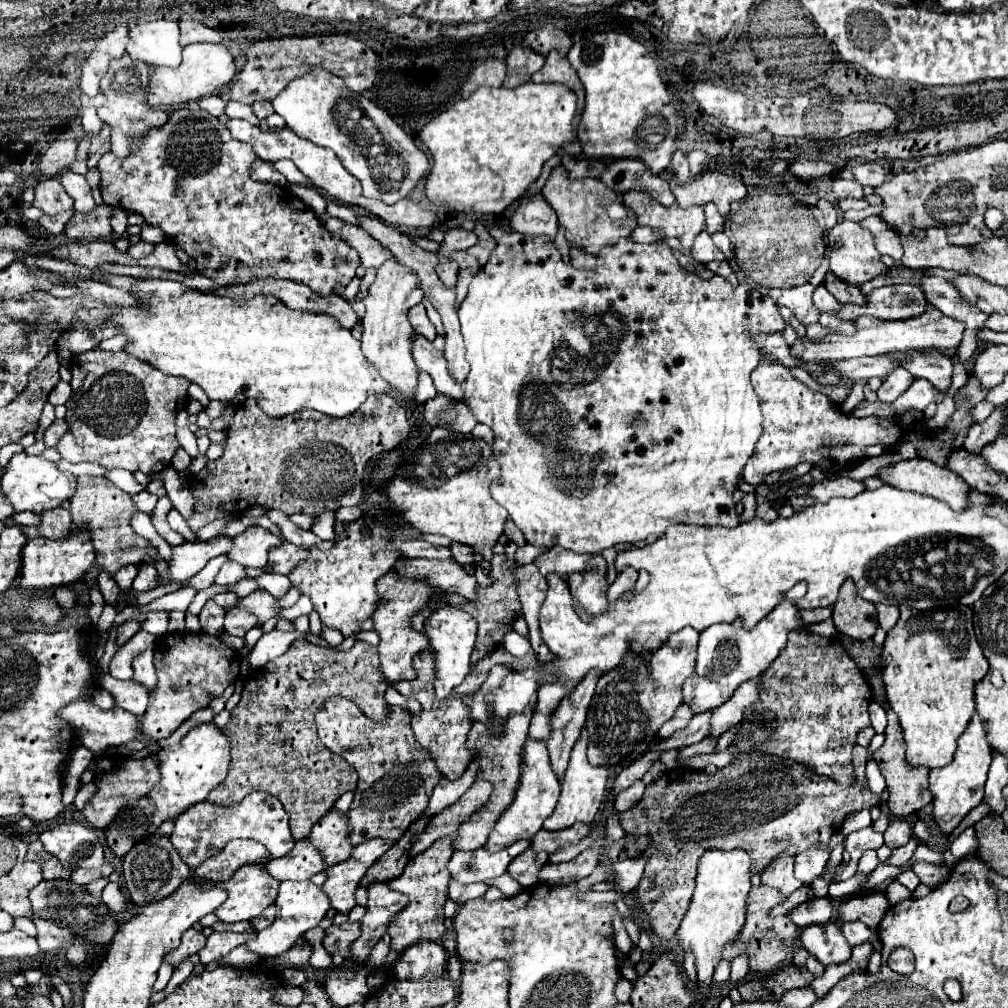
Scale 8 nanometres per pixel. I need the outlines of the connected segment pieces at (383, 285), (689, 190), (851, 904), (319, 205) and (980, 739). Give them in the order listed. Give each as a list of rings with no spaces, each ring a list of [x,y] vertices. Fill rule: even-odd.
[[[390,259],[378,269],[374,283],[368,287],[368,295],[362,299],[366,305],[366,315],[362,319],[362,351],[368,361],[380,369],[382,377],[392,383],[406,401],[414,399],[418,379],[418,369],[410,353],[410,337],[414,337],[414,327],[408,323],[406,313],[412,305],[420,303],[422,297],[424,293],[418,285],[418,277],[414,277],[410,269],[404,269],[398,259]]]
[[[704,173],[686,185],[672,183],[670,185],[680,207],[706,205],[714,203],[722,217],[730,213],[730,205],[734,201],[742,201],[746,197],[746,187],[742,181],[722,173]]]
[[[871,892],[862,895],[853,895],[840,903],[840,919],[842,921],[860,921],[870,929],[878,927],[878,921],[890,907],[884,892]]]
[[[286,185],[294,195],[302,197],[302,201],[314,211],[314,213],[322,213],[326,209],[326,199],[314,189],[314,187],[306,187],[306,185]]]
[[[974,715],[968,729],[958,739],[958,749],[950,765],[930,771],[930,791],[934,795],[934,817],[944,833],[952,833],[960,821],[984,799],[986,773],[992,763],[992,747],[986,741],[986,723]]]

